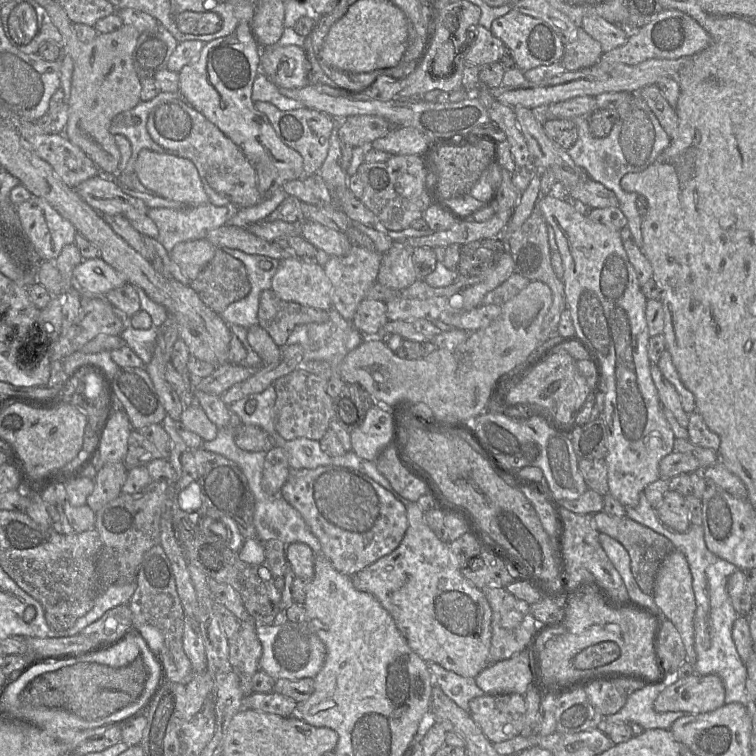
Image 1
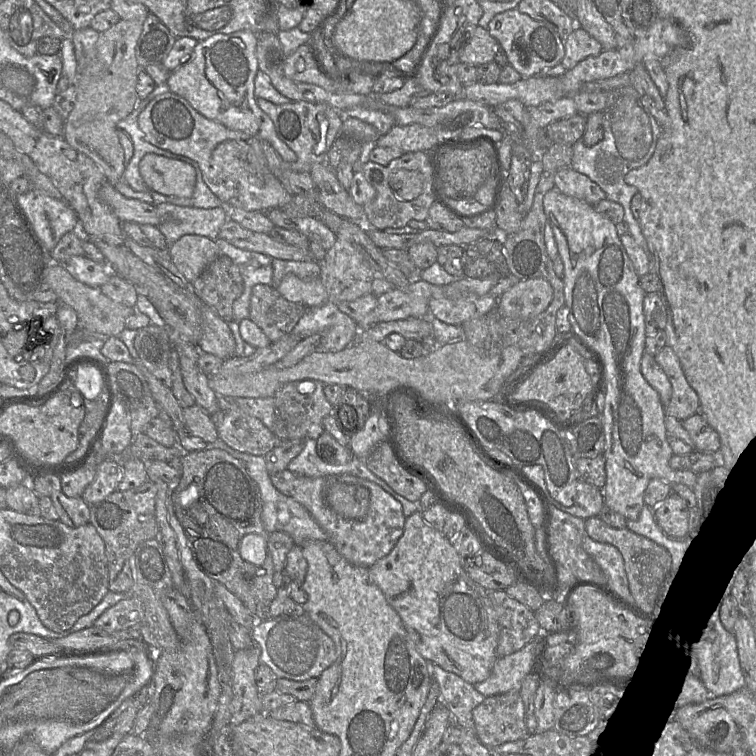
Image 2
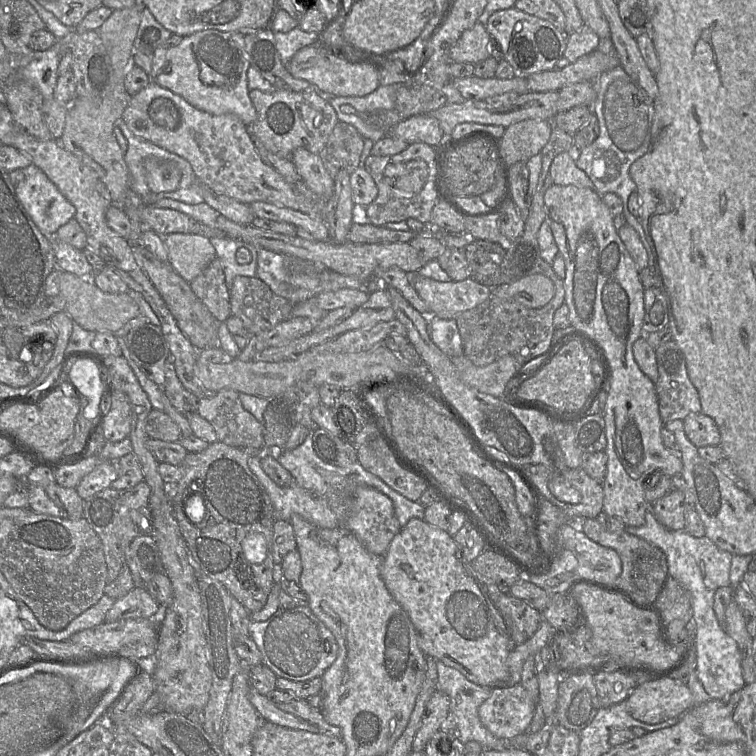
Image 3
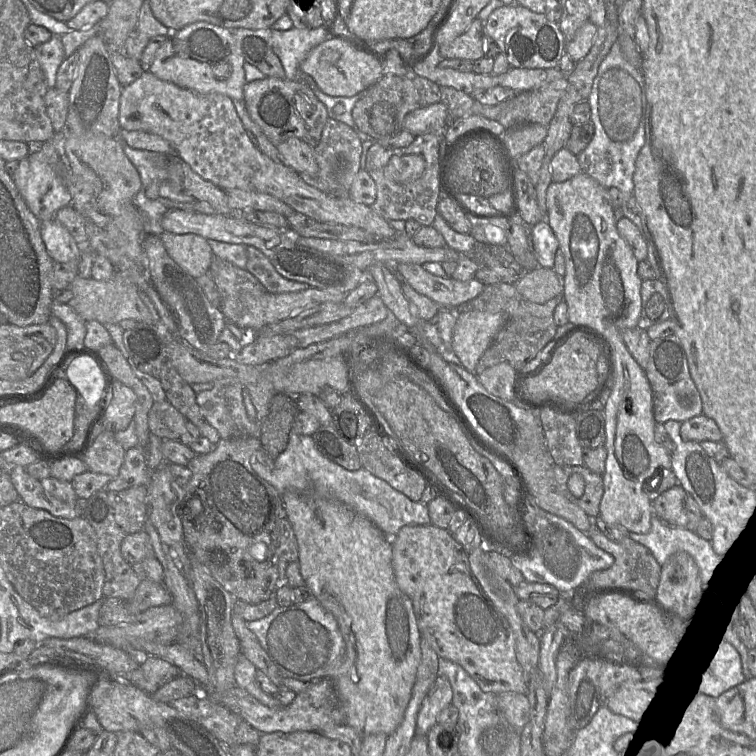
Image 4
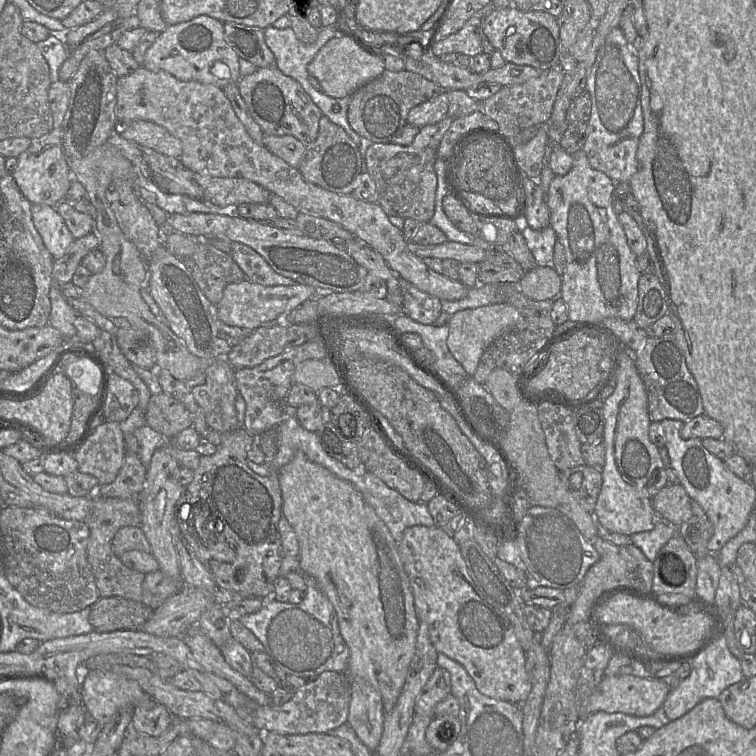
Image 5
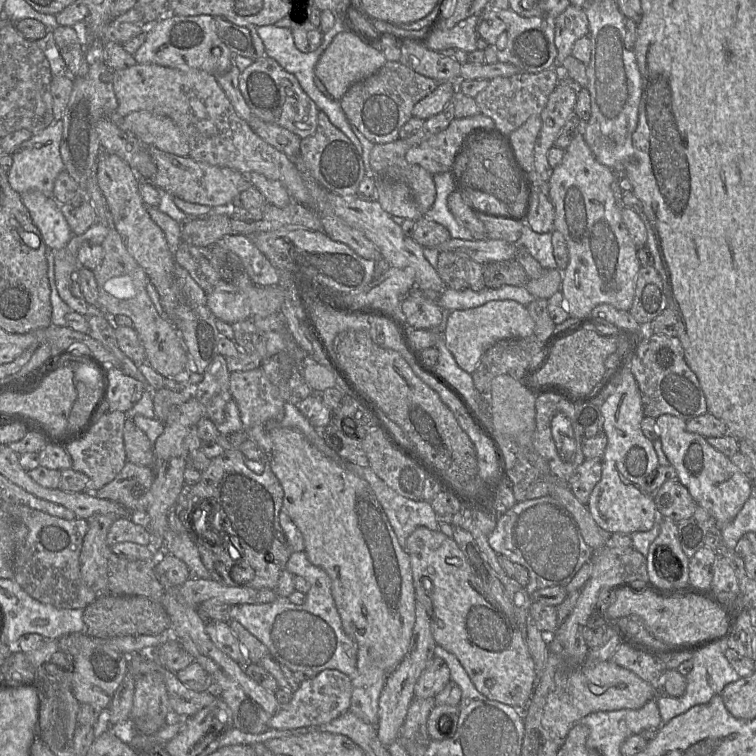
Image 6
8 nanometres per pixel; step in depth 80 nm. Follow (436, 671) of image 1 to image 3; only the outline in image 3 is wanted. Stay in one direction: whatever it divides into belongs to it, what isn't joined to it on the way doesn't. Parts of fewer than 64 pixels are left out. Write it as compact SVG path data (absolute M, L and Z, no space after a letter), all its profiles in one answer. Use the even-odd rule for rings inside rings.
M441 660L436 661L438 681L437 690L444 692L450 698L450 713L457 722L457 735L463 744L475 741L484 750L500 750L507 748L507 742L494 736L481 722L478 709L492 693L492 687L483 687L468 680L459 670L445 665Z

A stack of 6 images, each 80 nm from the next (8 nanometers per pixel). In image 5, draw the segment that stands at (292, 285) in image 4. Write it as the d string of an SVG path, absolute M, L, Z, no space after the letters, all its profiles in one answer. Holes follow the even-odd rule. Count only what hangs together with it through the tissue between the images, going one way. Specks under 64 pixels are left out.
M232 243L230 253L232 259L249 280L262 286L290 286L296 282L275 272L265 259L251 247L239 243Z

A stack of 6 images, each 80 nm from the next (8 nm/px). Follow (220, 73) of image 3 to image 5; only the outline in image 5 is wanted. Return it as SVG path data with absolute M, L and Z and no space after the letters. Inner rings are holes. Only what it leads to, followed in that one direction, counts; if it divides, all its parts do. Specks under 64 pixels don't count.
M206 15L169 25L147 50L143 67L150 71L168 72L181 81L212 84L222 90L242 78L239 56L224 39L224 23Z

